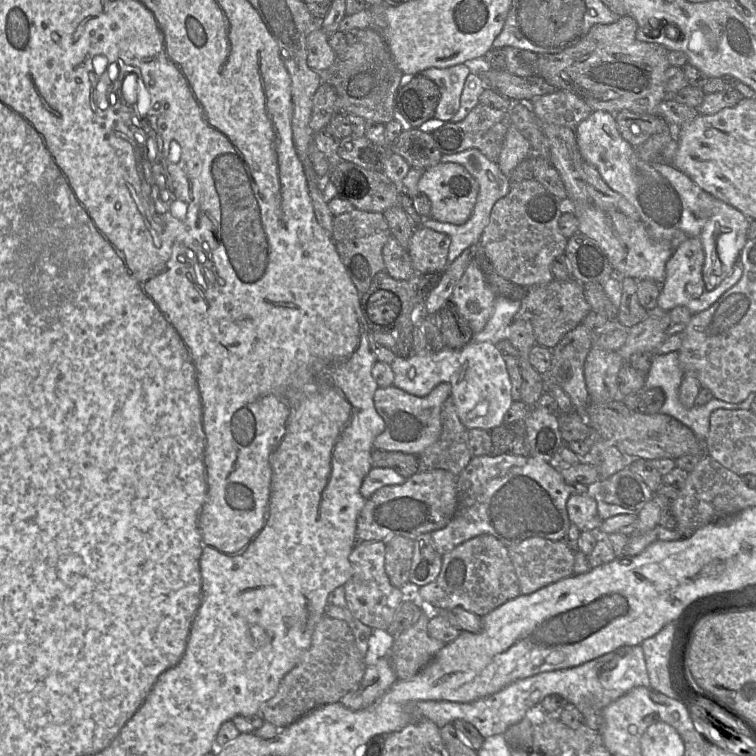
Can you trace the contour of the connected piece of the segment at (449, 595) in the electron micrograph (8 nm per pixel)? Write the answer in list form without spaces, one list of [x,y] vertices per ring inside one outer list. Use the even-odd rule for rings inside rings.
[[[491,535],[474,537],[443,555],[442,568],[438,577],[433,582],[421,586],[419,593],[434,610],[463,608],[480,617],[521,595],[519,581],[510,558],[509,549]]]

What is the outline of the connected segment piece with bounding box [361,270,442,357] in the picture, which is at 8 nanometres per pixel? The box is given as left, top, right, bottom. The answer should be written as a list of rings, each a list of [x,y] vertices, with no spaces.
[[[385,270],[378,272],[365,293],[361,294],[362,312],[368,329],[387,332],[396,339],[396,353],[402,357],[409,357],[413,350],[413,310],[417,304],[424,304],[428,293],[435,288],[442,276],[442,272],[417,272],[407,280],[397,280]]]

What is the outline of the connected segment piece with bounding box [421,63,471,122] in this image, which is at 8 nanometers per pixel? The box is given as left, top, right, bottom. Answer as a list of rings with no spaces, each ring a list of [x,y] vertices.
[[[465,63],[448,68],[428,68],[421,72],[440,89],[441,98],[435,111],[435,118],[448,122],[458,112],[465,80],[470,73],[471,70]]]

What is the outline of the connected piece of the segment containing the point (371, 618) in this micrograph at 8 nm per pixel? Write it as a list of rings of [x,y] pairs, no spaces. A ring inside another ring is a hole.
[[[383,541],[358,542],[349,555],[352,576],[344,584],[345,599],[351,613],[371,629],[386,630],[401,606],[402,591],[392,585],[385,571],[386,546]]]

